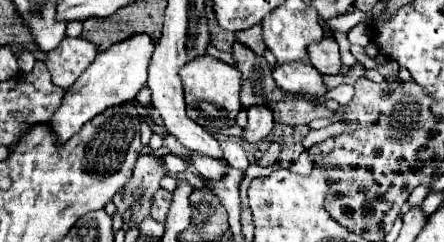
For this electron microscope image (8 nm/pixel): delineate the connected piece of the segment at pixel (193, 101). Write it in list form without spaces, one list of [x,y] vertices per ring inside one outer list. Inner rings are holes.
[[[202,55],[202,57],[194,57],[192,61],[188,61],[182,69],[180,69],[180,79],[184,83],[184,97],[186,97],[186,109],[190,109],[192,117],[194,113],[202,111],[206,113],[212,121],[216,121],[216,107],[218,107],[218,119],[236,119],[240,107],[240,71],[236,71],[236,67],[214,59],[210,55]],[[200,105],[204,109],[200,109]]]

